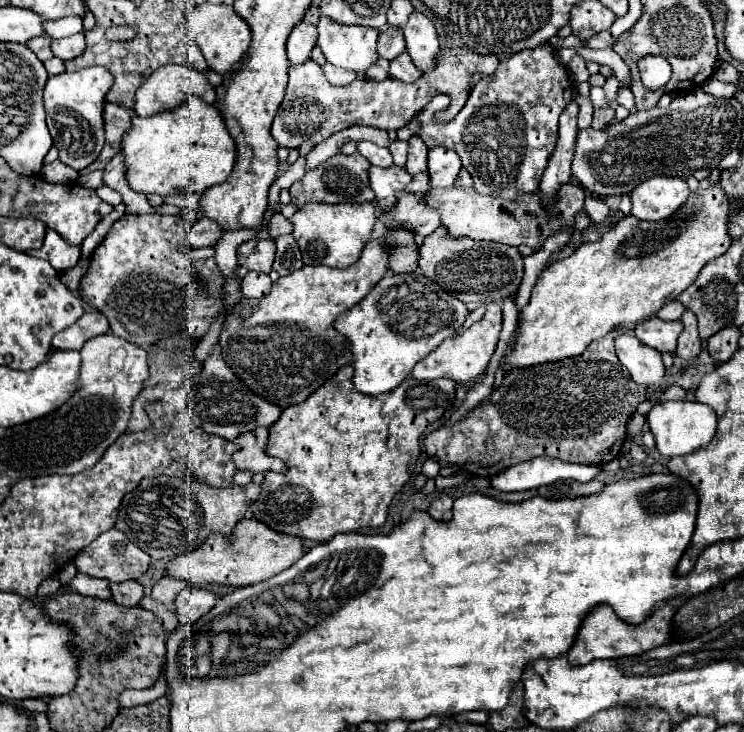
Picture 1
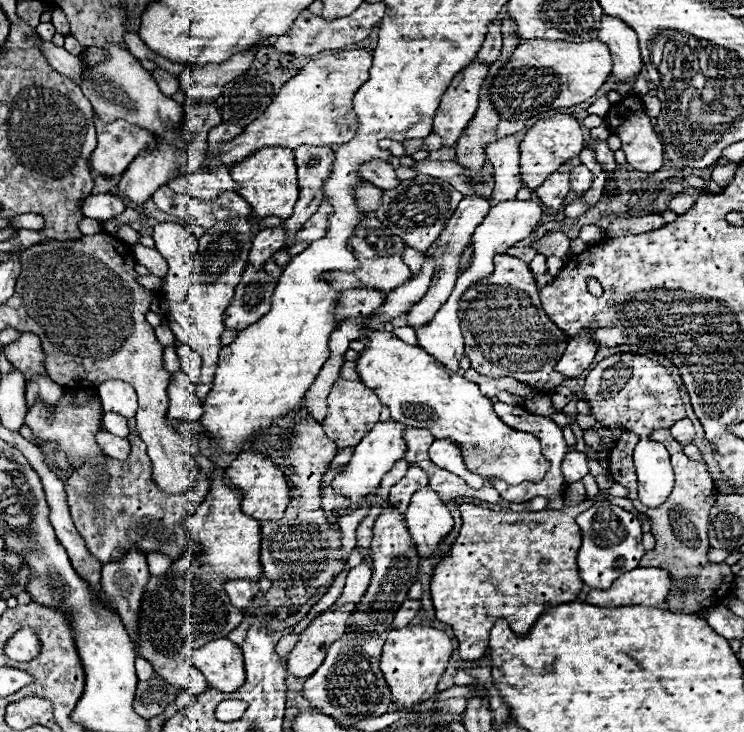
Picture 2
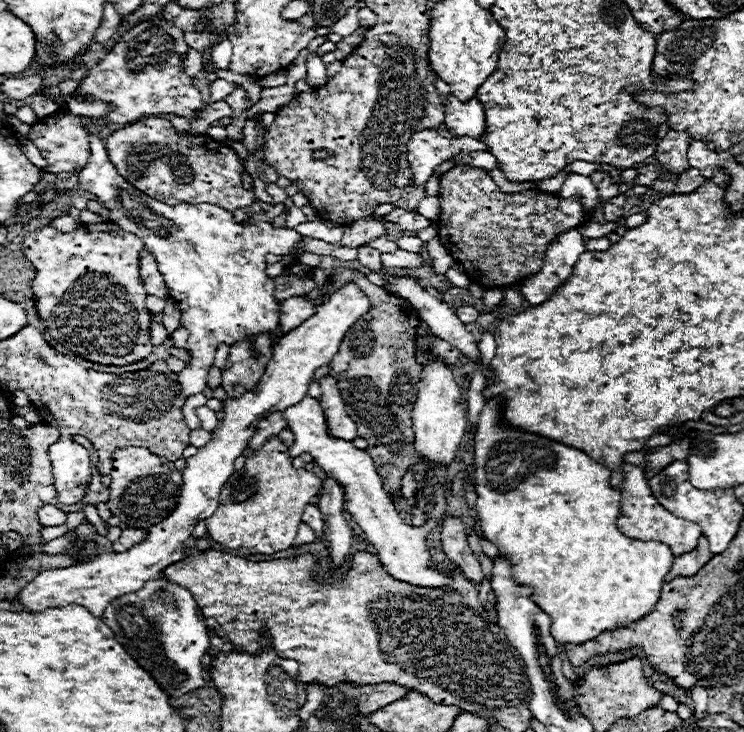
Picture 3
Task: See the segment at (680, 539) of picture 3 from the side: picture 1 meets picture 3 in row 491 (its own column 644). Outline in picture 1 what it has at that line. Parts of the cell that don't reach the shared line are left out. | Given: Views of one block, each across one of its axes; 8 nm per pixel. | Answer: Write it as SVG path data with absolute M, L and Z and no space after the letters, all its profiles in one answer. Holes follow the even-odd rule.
M598 604L582 620L582 624L578 628L578 634L574 638L574 644L570 646L568 662L572 666L582 666L582 664L588 664L592 660L598 660L598 658L632 656L632 654L638 654L638 652L646 652L648 648L656 648L656 646L662 646L666 642L672 642L674 640L672 616L674 616L674 606L672 604L662 604L644 622L628 624L622 618L618 618L616 612L608 604Z

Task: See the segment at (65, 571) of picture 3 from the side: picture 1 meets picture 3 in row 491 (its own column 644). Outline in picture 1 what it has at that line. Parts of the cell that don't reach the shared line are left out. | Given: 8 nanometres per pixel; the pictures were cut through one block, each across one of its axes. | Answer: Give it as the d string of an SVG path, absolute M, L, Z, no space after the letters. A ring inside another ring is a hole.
M658 176L658 180L646 180L630 192L632 216L638 220L658 222L668 220L684 202L690 190L684 180L674 180L672 176Z

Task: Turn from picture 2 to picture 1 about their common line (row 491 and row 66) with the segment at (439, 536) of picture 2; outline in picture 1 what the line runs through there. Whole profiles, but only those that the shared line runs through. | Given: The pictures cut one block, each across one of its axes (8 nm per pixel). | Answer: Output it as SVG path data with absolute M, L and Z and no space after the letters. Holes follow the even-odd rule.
M412 12L402 30L406 38L406 52L410 54L412 62L422 72L428 72L434 66L434 56L440 50L434 22L422 12Z

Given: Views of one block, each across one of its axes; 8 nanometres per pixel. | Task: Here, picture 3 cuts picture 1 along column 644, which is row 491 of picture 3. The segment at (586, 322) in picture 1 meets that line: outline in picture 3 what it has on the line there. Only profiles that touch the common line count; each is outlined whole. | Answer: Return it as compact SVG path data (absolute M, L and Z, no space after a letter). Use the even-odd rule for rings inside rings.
M270 438L262 448L248 456L246 466L232 474L220 492L218 510L206 520L208 536L242 554L274 554L294 544L302 512L322 488L322 480L304 468L294 468L288 448Z

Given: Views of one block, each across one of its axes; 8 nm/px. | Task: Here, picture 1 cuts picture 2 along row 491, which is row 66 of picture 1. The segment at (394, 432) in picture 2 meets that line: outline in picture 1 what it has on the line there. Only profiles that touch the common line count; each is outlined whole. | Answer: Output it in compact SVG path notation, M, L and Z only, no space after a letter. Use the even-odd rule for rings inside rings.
M320 18L316 28L318 46L330 64L352 72L366 72L378 62L378 30L334 24L334 20L326 18Z

